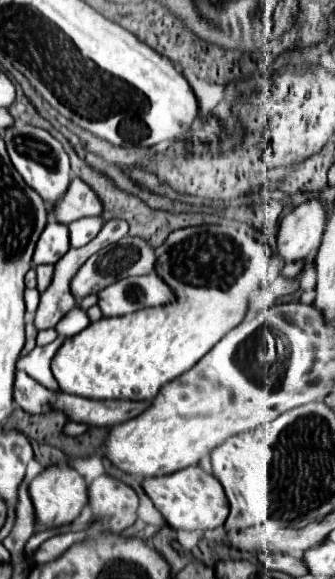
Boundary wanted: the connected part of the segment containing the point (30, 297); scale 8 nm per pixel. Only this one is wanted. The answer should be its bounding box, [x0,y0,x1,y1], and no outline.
[24,288,40,319]

